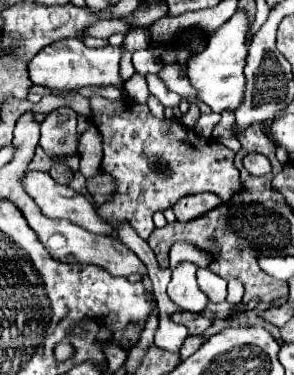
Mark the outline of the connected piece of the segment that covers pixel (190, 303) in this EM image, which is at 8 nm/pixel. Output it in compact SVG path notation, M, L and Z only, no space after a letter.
M179 263L173 271L167 295L181 311L201 313L207 305L207 295L197 285L197 269L199 267L195 267L193 263Z

